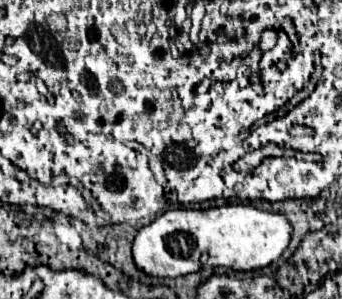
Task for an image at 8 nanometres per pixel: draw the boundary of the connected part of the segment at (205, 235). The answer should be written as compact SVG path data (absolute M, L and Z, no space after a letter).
M225 204L209 210L169 210L145 228L133 242L133 260L139 270L155 278L177 278L195 272L195 260L207 256L207 266L223 266L237 272L265 268L287 248L291 224L283 214L257 210L251 204Z

